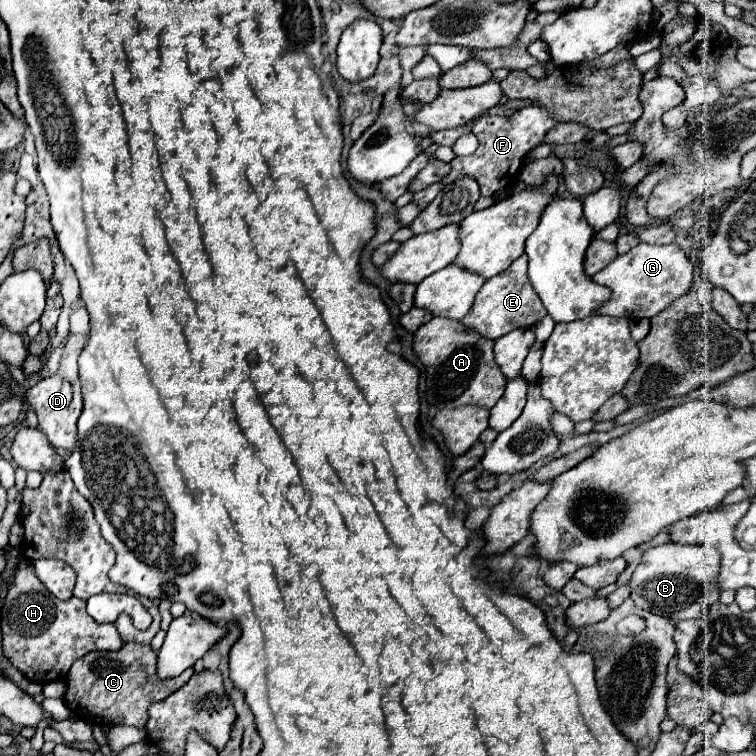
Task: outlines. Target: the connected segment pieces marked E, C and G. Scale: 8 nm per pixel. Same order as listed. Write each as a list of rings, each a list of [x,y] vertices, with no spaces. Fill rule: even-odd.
[[[520,256],[516,262],[512,262],[512,266],[508,270],[504,270],[502,274],[496,274],[496,278],[486,280],[486,284],[480,288],[480,294],[476,296],[476,302],[474,302],[470,314],[460,322],[492,340],[508,334],[514,328],[536,326],[548,312],[546,312],[540,296],[536,296],[534,288],[530,286],[526,266],[528,266],[528,260],[524,260],[524,256]]]
[[[128,642],[116,652],[96,650],[76,660],[66,676],[68,690],[64,694],[64,702],[76,718],[86,720],[90,724],[100,724],[100,726],[126,724],[142,728],[148,722],[148,706],[176,692],[180,686],[188,682],[192,674],[194,670],[188,668],[188,672],[176,676],[174,680],[158,680],[156,652],[150,646]],[[128,722],[144,722],[144,724],[128,724]]]
[[[640,242],[592,276],[592,280],[612,290],[612,298],[600,308],[600,314],[652,318],[688,292],[692,282],[692,264],[678,244],[656,246]]]

